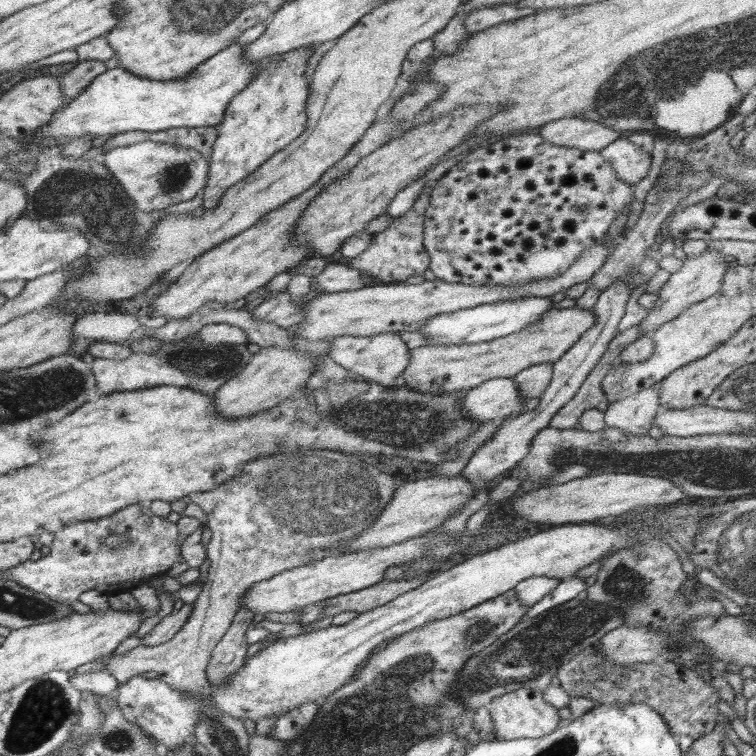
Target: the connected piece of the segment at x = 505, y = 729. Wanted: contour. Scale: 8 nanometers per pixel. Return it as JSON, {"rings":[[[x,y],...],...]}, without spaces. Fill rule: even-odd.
{"rings":[[[520,688],[493,698],[488,705],[490,718],[499,739],[538,739],[554,733],[560,722],[559,710],[548,704],[539,690]]]}

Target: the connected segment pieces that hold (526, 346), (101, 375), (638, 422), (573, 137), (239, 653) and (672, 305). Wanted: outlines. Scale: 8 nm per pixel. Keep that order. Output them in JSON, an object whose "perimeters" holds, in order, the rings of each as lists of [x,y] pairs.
{"perimeters":[[[[576,306],[563,309],[552,308],[538,322],[529,324],[520,332],[502,338],[474,344],[426,345],[409,349],[408,366],[400,376],[409,389],[433,395],[469,389],[481,385],[491,378],[512,379],[521,370],[530,368],[530,366],[555,363],[594,323],[593,311],[582,310]]],[[[194,333],[184,340],[173,343],[162,343],[152,354],[132,353],[124,360],[110,360],[98,358],[91,362],[90,367],[96,379],[97,392],[100,395],[107,395],[117,392],[151,389],[157,386],[177,386],[185,389],[192,389],[213,396],[226,381],[236,376],[250,362],[252,352],[244,344],[206,344]]],[[[658,384],[632,396],[609,403],[605,411],[608,427],[625,430],[634,436],[646,435],[661,410]]],[[[560,118],[541,126],[539,135],[554,146],[600,151],[623,134],[599,122]]],[[[240,607],[233,618],[230,628],[213,648],[206,669],[209,684],[225,684],[225,682],[228,682],[229,678],[244,665],[246,652],[248,652],[248,647],[250,646],[246,643],[245,634],[246,630],[248,630],[248,625],[253,622],[253,615],[252,611]]],[[[706,248],[706,252],[700,257],[688,257],[683,261],[680,270],[675,274],[671,274],[671,277],[657,293],[658,300],[656,304],[649,310],[647,317],[643,318],[639,323],[641,330],[651,335],[653,331],[665,322],[670,322],[678,318],[678,316],[684,312],[684,309],[716,294],[722,286],[729,260],[728,255],[724,255],[724,253],[718,251],[712,251],[712,249],[708,248]]]]}

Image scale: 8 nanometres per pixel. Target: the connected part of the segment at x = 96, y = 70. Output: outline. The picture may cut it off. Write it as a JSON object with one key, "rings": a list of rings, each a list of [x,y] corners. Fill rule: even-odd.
{"rings":[[[100,60],[78,62],[73,69],[59,78],[64,100],[70,102],[70,100],[76,98],[94,78],[100,76],[106,69],[106,63]]]}

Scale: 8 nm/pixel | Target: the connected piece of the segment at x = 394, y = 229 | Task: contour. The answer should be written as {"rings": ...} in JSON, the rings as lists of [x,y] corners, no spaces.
{"rings":[[[422,190],[413,207],[405,214],[393,218],[386,230],[374,234],[368,249],[357,257],[351,258],[348,266],[364,271],[374,284],[404,283],[410,276],[423,276],[430,264],[423,243],[423,218],[428,201],[429,191]]]}

